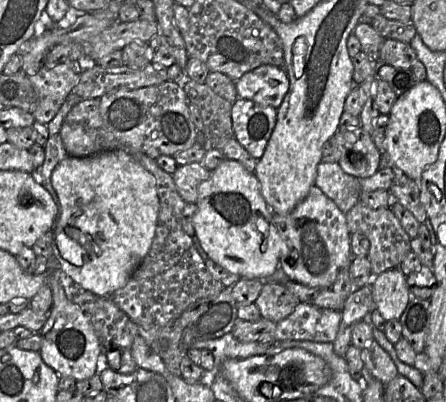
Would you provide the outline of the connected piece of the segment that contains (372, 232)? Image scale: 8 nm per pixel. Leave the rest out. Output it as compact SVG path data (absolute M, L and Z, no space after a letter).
M358 202L346 213L346 221L350 234L359 233L369 240L370 246L366 257L370 261L373 277L387 270L398 268L406 254L411 251L410 236L387 206L371 209Z

